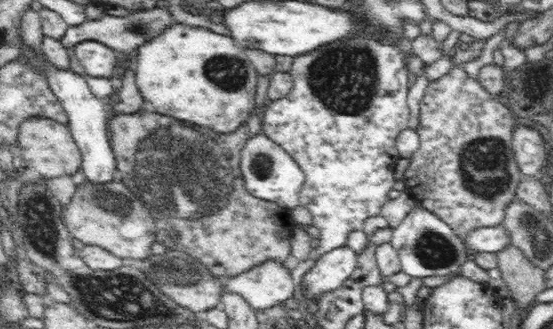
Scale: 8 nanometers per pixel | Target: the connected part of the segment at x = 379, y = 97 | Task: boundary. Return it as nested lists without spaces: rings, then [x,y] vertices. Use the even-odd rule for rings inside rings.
[[[361,35],[355,39],[335,40],[305,55],[295,56],[290,74],[294,83],[291,91],[270,102],[260,121],[263,134],[277,143],[305,174],[300,203],[311,212],[314,226],[319,229],[318,246],[309,253],[308,259],[291,270],[294,281],[301,283],[320,256],[335,247],[347,246],[347,233],[361,229],[367,217],[379,215],[390,201],[390,192],[396,182],[391,169],[397,161],[393,161],[389,153],[396,153],[398,136],[409,125],[409,71],[397,47]],[[315,195],[337,195],[337,203],[315,203]]]

